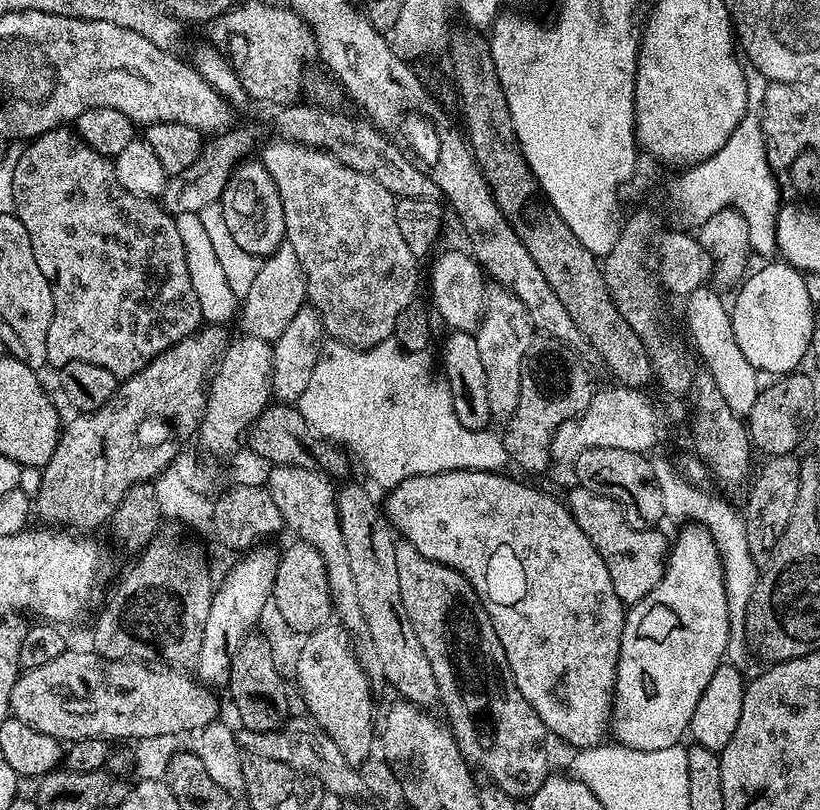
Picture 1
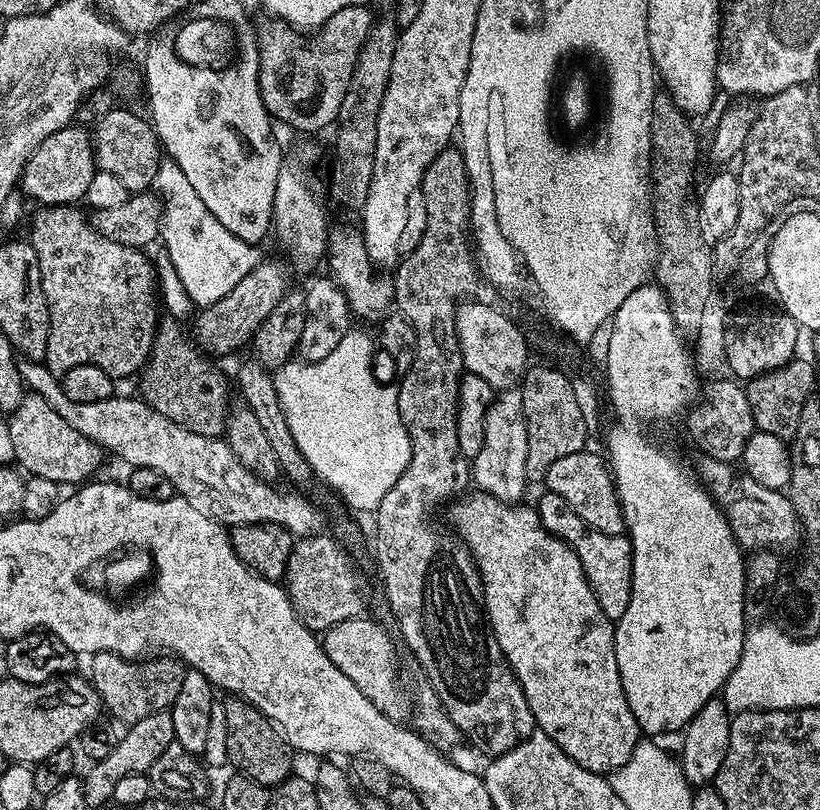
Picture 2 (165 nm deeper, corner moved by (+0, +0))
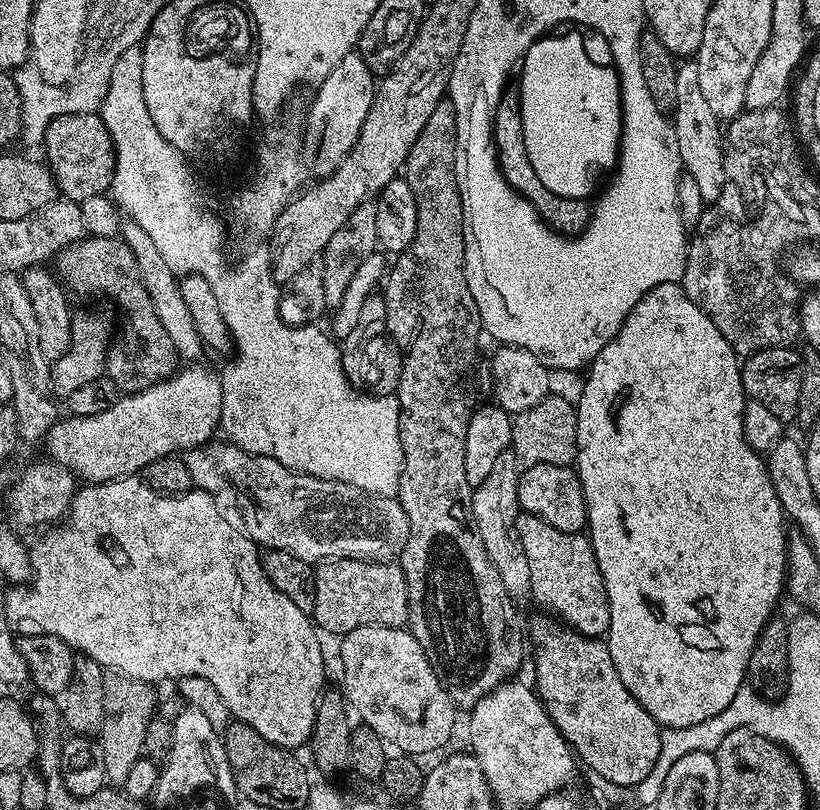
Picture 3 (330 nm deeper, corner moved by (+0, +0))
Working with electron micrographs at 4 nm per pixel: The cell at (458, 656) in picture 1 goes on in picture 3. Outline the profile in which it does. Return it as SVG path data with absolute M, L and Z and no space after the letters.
M445 98L438 102L438 106L434 106L430 118L426 118L426 126L422 126L422 134L418 134L406 161L406 179L410 190L414 190L414 198L418 206L418 230L414 234L414 242L410 242L407 250L395 257L396 265L393 268L391 265L387 269L386 279L382 284L382 295L386 306L384 326L387 335L389 337L392 335L396 339L397 346L404 351L404 365L400 368L400 385L394 389L394 395L400 406L400 441L404 451L404 465L400 475L398 499L402 510L406 510L406 518L410 522L410 538L398 557L399 566L406 574L406 586L408 587L407 627L414 634L414 638L418 638L418 646L422 646L426 658L432 664L432 669L438 674L446 694L450 694L450 698L455 702L457 709L470 710L482 698L486 698L486 694L490 694L500 684L509 683L515 677L512 675L519 670L520 663L524 660L526 628L524 632L524 624L520 621L519 614L516 613L513 596L507 592L500 573L495 569L490 560L490 555L486 552L486 547L482 544L482 537L478 532L478 526L475 525L474 514L472 513L474 486L470 482L466 482L466 426L474 411L472 383L476 380L476 347L480 344L480 336L482 337L482 325L478 306L474 302L474 294L470 294L470 286L466 282L466 274L464 273L464 215L462 214L462 198L454 170L455 157L456 111L451 100Z

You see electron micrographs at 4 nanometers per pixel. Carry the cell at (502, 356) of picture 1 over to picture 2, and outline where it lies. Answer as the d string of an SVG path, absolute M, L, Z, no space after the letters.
M518 388L503 389L493 399L483 426L483 448L472 458L470 476L475 487L508 503L519 503L529 485L526 458L529 457L529 432L525 408Z

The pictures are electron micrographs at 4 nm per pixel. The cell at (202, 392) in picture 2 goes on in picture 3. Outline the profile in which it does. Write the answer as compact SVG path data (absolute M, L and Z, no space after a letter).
M89 235L61 249L54 257L54 264L69 293L109 296L124 311L124 333L109 343L104 363L106 375L121 393L141 392L177 371L178 354L174 342L170 342L170 334L162 330L162 322L158 314L154 314L154 302L150 302L150 294L146 294L146 286L142 286L138 276L138 262L124 240L116 236Z

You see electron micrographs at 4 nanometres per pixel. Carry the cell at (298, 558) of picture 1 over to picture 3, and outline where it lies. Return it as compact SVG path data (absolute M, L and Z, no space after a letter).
M326 560L314 568L314 610L311 619L325 633L343 634L358 626L381 624L402 628L408 623L408 587L399 563L378 560Z

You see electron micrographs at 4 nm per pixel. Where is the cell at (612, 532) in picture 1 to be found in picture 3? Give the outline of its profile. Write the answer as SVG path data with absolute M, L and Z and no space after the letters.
M520 512L515 536L521 540L529 562L531 599L556 612L555 619L559 623L581 632L583 636L603 637L610 626L610 606L602 570L598 570L592 541L587 535L554 530L550 522L529 512Z

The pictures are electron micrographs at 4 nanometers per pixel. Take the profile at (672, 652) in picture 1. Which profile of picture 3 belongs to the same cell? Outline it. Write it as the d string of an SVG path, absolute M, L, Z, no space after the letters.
M683 283L659 284L658 286L654 286L654 290L650 290L636 303L634 310L630 310L630 314L624 320L624 324L618 330L615 338L606 346L602 346L600 353L593 358L590 371L587 373L587 375L589 374L588 381L585 382L584 389L580 392L580 400L577 399L575 401L576 459L574 461L574 467L576 475L580 477L580 481L582 482L582 490L586 498L586 510L588 511L586 535L592 541L592 549L596 555L598 570L602 570L602 578L604 579L606 594L608 595L610 626L606 633L606 643L610 650L610 658L614 658L614 666L618 670L618 678L622 678L626 690L630 690L630 694L634 694L634 698L638 698L640 705L665 728L695 726L697 722L706 722L706 718L714 718L714 714L719 714L722 710L726 710L726 706L730 706L734 694L738 694L738 690L745 687L746 677L748 675L748 663L750 662L751 652L754 650L755 643L758 642L759 635L762 634L762 630L768 620L772 619L774 613L777 611L775 608L776 603L780 600L780 595L783 597L786 592L788 537L790 532L789 529L784 529L786 515L782 504L778 500L778 494L774 490L774 483L771 481L770 474L768 473L768 465L765 457L753 450L744 437L744 406L746 397L744 395L744 387L742 386L742 378L740 377L741 367L742 364L737 357L736 351L732 349L730 342L726 342L722 330L718 330L718 326L714 326L714 322L710 322L708 315L698 306L694 306L694 302L690 302L690 298L684 293Z

